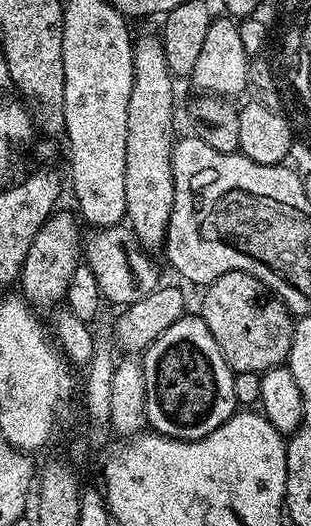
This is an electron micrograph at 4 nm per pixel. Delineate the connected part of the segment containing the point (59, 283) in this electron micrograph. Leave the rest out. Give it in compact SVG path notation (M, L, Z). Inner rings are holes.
M58 208L41 225L31 248L27 248L27 256L21 265L19 287L22 290L20 293L34 311L52 311L64 299L67 284L71 284L71 276L75 276L83 254L83 233L81 234L80 225L82 223L73 210L71 212Z

